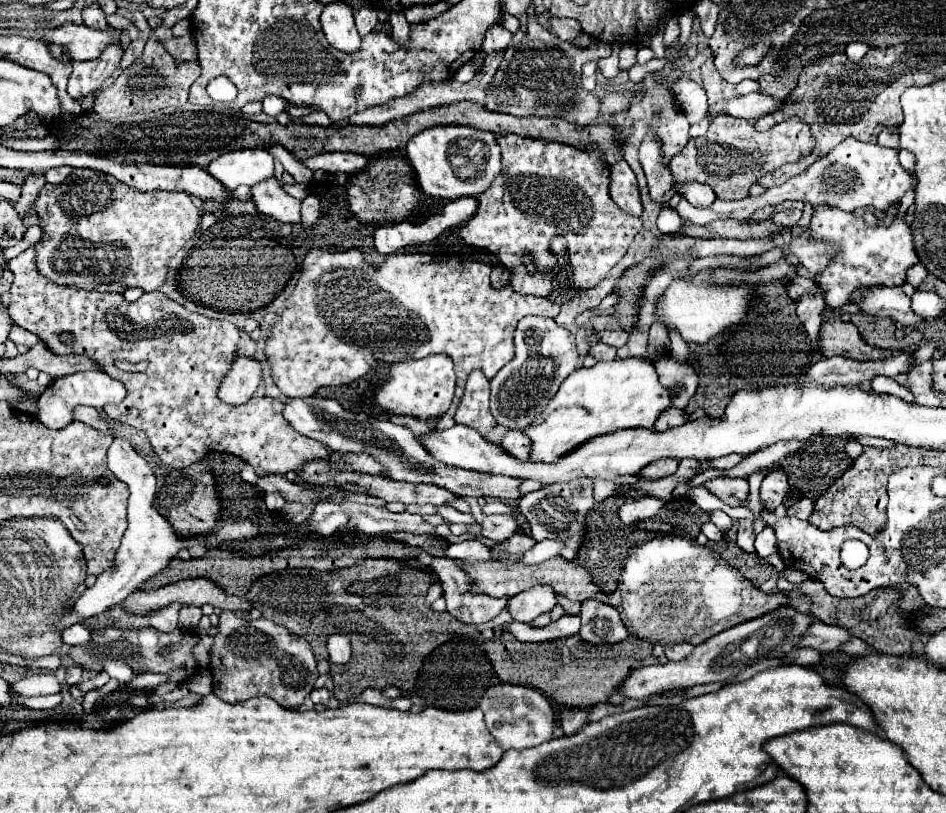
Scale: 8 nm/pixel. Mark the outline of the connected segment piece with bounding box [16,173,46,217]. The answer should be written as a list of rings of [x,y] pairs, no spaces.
[[[30,175],[28,179],[26,179],[26,183],[22,185],[22,195],[20,195],[20,199],[18,199],[18,203],[16,203],[16,209],[18,209],[18,213],[20,213],[20,217],[26,217],[26,213],[30,211],[30,207],[32,207],[32,203],[34,203],[34,199],[38,197],[38,193],[40,193],[40,189],[46,185],[46,179],[44,179],[44,175]]]

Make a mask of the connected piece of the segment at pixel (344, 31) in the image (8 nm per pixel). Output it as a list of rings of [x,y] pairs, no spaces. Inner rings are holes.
[[[326,5],[320,17],[328,43],[344,53],[356,53],[362,37],[356,31],[354,17],[346,5]]]

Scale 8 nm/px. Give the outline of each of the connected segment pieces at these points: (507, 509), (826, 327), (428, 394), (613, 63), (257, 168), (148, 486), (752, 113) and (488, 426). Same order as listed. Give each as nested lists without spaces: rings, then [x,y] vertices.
[[[588,478],[568,481],[568,483],[554,483],[546,485],[540,491],[526,493],[516,508],[501,503],[499,501],[487,502],[482,507],[484,515],[490,514],[508,514],[515,516],[517,513],[524,515],[530,523],[532,537],[536,541],[544,539],[556,539],[564,541],[564,547],[560,551],[560,557],[572,559],[576,557],[580,543],[582,543],[582,529],[586,527],[586,513],[594,507],[593,482]]]
[[[842,319],[822,321],[820,333],[818,333],[818,345],[820,345],[820,353],[824,357],[842,355],[842,357],[860,359],[860,361],[888,357],[888,351],[868,345],[860,337],[854,323],[846,323]]]
[[[430,355],[420,361],[394,363],[386,383],[382,385],[382,389],[376,391],[374,401],[394,415],[412,415],[418,419],[430,419],[442,417],[448,411],[452,397],[454,397],[454,369],[450,357]]]
[[[620,45],[614,47],[612,57],[606,57],[605,59],[597,61],[598,71],[600,71],[606,79],[614,79],[614,77],[620,73],[620,69],[618,69],[618,53],[620,53]]]
[[[246,149],[230,151],[212,161],[206,171],[220,181],[228,191],[234,191],[238,185],[254,185],[274,175],[272,155],[268,149]]]
[[[116,437],[114,443],[110,445],[108,449],[108,467],[110,471],[120,479],[124,481],[128,487],[130,487],[130,501],[128,501],[128,529],[122,537],[122,545],[116,553],[116,559],[114,559],[114,565],[110,569],[106,569],[104,573],[100,573],[96,577],[96,583],[86,589],[78,599],[76,603],[68,609],[68,613],[56,623],[54,629],[62,631],[74,623],[80,623],[84,619],[90,619],[90,617],[96,617],[100,613],[104,613],[106,609],[122,603],[130,593],[138,591],[140,585],[150,579],[152,575],[156,575],[160,569],[164,569],[164,565],[168,565],[168,561],[172,557],[178,555],[178,551],[182,547],[190,547],[192,543],[204,543],[206,547],[212,545],[220,545],[222,541],[234,541],[234,539],[250,539],[250,537],[256,537],[258,533],[258,525],[256,523],[228,523],[224,525],[222,529],[218,531],[212,531],[208,535],[202,535],[202,537],[190,537],[190,539],[182,539],[178,537],[172,529],[170,529],[170,523],[156,513],[152,501],[154,501],[154,493],[156,493],[156,477],[150,469],[150,465],[134,451],[134,447],[126,441],[126,439],[120,439]]]
[[[750,93],[750,95],[740,95],[736,99],[730,101],[720,101],[708,107],[708,117],[716,117],[716,115],[730,115],[730,117],[738,117],[738,119],[748,119],[748,121],[756,121],[762,115],[772,115],[782,107],[784,101],[766,95],[766,93]]]
[[[474,371],[468,377],[464,397],[456,409],[456,423],[472,427],[480,433],[488,433],[496,427],[496,421],[488,409],[490,381],[482,377],[482,371]]]

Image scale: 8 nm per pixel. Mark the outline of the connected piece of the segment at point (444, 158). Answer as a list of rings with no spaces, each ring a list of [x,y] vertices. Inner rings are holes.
[[[436,125],[412,137],[406,145],[406,155],[416,171],[418,185],[426,195],[444,199],[478,197],[502,171],[496,139],[496,133],[472,129],[468,125]]]

